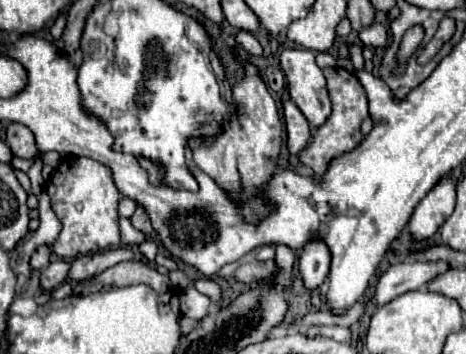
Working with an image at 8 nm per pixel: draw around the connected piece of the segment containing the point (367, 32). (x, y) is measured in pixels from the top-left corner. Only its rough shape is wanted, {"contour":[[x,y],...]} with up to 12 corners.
{"contour":[[371,24],[359,32],[367,48],[385,48],[385,26]]}

